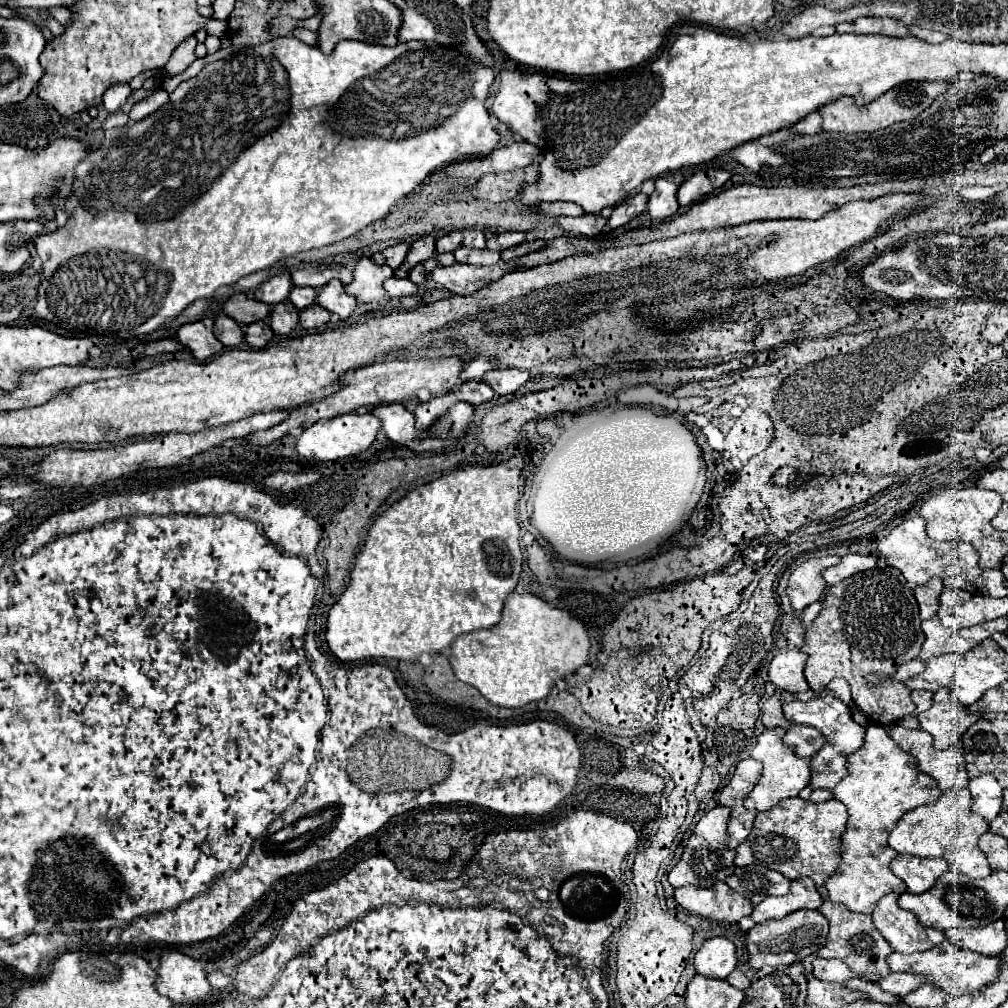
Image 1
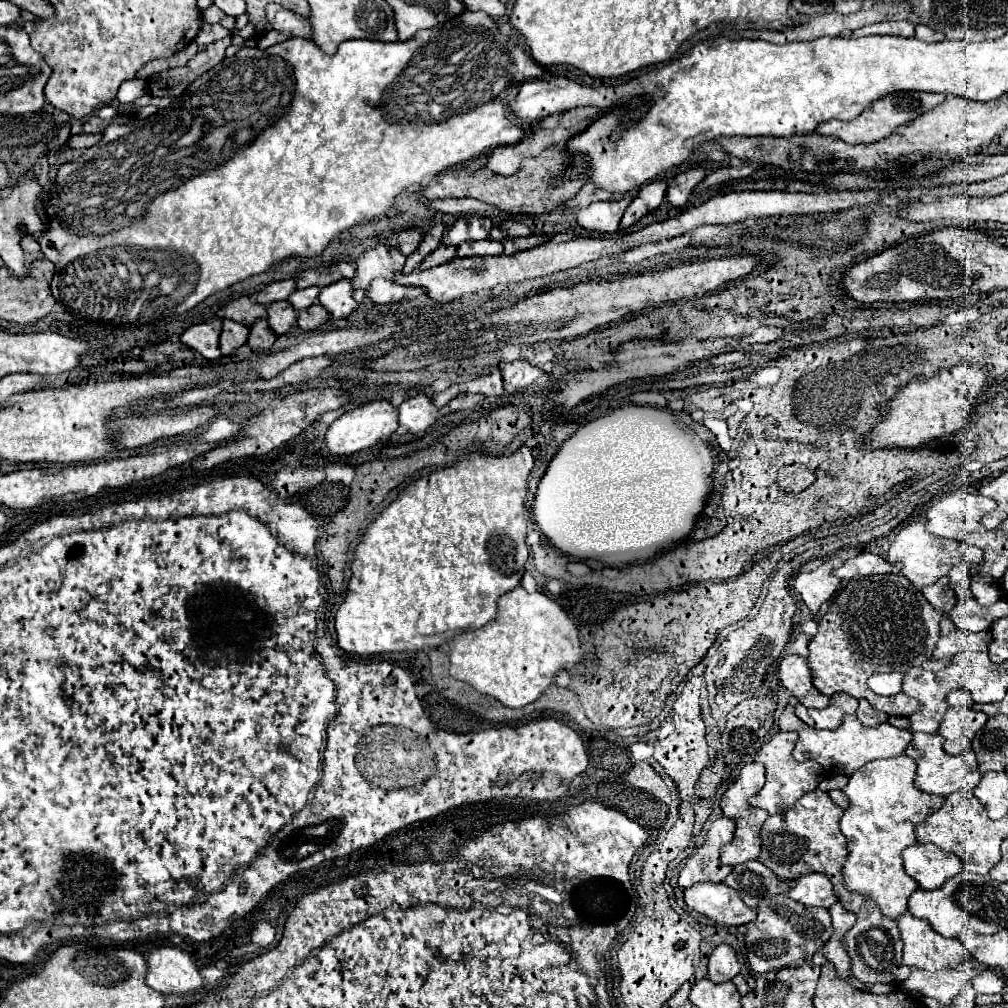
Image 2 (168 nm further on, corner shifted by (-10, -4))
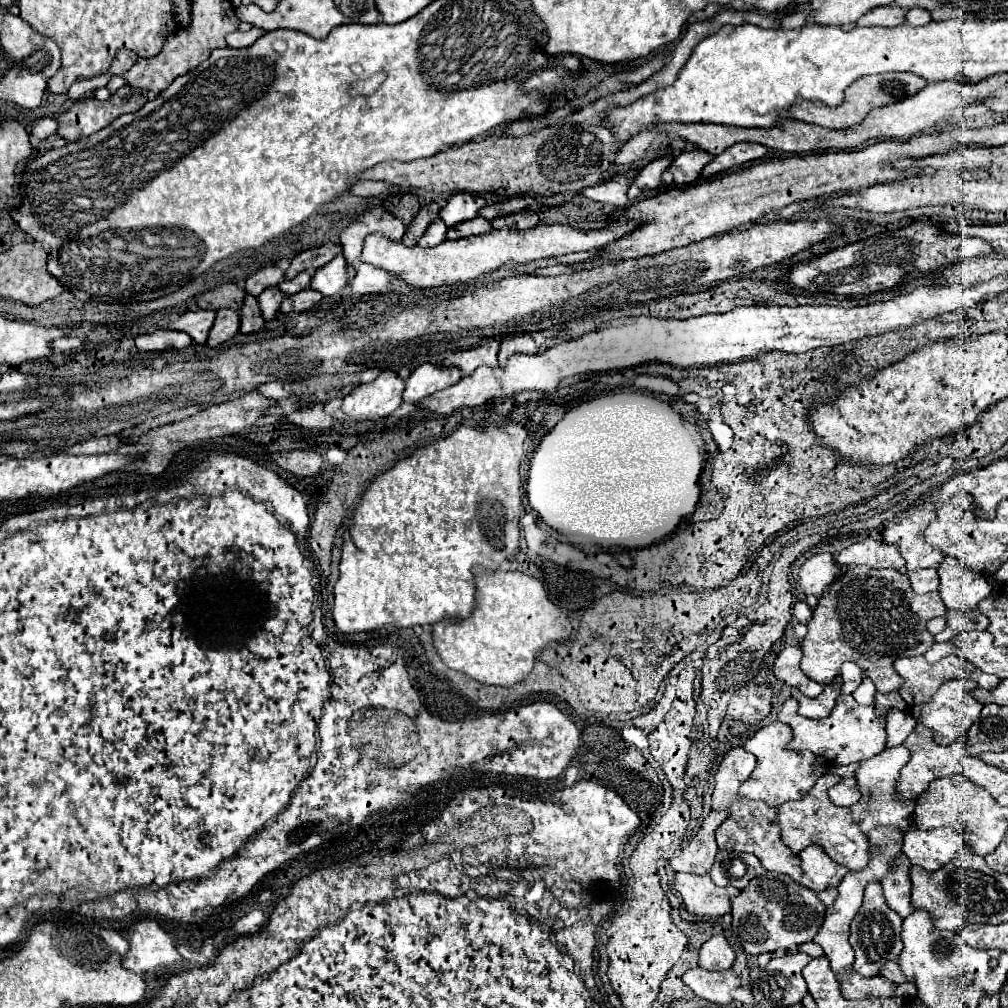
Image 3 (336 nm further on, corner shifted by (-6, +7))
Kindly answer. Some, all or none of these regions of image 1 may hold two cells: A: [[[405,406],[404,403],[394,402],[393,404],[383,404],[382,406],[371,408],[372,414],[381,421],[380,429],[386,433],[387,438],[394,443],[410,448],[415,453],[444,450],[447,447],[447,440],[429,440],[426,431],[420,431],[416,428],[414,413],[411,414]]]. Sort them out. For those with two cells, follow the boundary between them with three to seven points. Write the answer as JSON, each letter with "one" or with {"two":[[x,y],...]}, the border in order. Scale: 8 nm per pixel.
{"A":"one"}

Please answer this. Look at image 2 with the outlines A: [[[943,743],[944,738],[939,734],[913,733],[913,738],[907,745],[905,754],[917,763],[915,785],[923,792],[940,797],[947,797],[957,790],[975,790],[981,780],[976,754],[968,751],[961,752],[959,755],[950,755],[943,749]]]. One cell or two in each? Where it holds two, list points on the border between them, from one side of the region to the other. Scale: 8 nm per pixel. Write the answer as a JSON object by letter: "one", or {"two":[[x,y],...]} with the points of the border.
{"A":"one"}

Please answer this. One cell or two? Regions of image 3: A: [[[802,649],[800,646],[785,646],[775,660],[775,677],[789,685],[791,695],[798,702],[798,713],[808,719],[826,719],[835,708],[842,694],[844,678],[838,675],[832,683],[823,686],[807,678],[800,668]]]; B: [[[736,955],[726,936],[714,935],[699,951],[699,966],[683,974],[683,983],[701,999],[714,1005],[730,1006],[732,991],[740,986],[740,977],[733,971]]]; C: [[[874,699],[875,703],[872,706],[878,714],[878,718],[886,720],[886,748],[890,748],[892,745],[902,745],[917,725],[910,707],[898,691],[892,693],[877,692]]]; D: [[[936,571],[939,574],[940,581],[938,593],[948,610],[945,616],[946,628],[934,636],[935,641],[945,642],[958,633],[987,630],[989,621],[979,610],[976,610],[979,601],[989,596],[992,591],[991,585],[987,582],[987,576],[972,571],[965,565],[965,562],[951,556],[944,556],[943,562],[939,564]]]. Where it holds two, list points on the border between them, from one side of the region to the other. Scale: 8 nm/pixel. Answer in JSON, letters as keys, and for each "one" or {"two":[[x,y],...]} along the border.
{"A":{"two":[[824,686],[822,691],[813,697],[805,695],[798,688],[792,688]]},"B":{"two":[[699,966],[709,970],[731,968]]},"C":{"two":[[910,710],[893,708],[886,715],[886,719]]},"D":{"two":[[948,610],[962,611],[975,610]]}}

